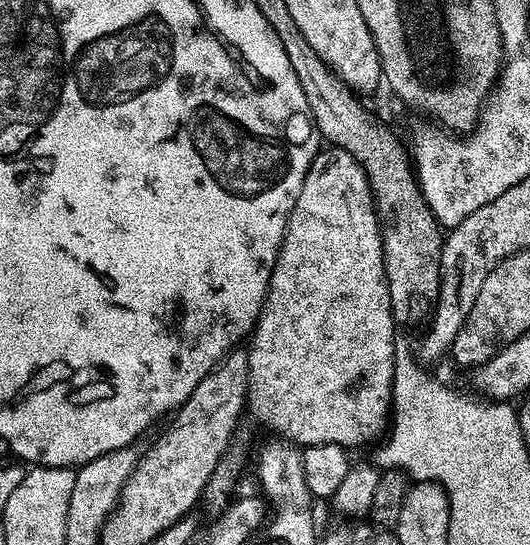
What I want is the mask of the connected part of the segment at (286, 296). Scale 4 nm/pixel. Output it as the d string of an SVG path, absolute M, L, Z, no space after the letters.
M334 145L326 148L318 150L311 169L307 169L303 189L299 189L295 209L289 214L261 316L247 343L247 411L270 427L274 436L294 444L338 443L354 449L384 432L391 419L395 324L385 276L381 223L369 179L351 153Z

